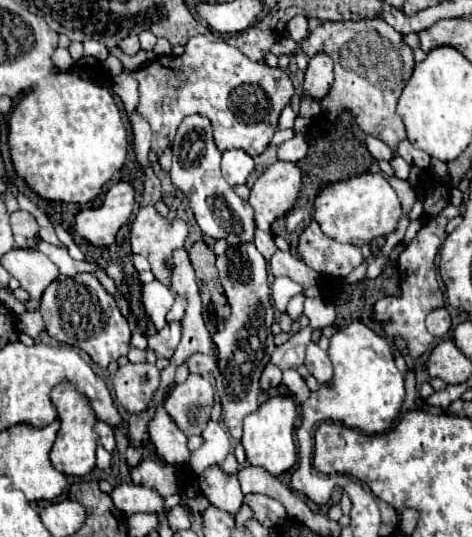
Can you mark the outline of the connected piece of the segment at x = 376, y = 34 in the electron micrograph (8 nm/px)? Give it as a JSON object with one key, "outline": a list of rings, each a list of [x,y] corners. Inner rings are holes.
{"outline":[[[381,18],[369,20],[349,20],[349,22],[325,22],[307,40],[301,42],[301,50],[307,56],[317,52],[331,52],[335,62],[335,82],[327,98],[321,100],[321,108],[329,120],[335,120],[343,110],[349,110],[357,126],[367,134],[383,140],[393,150],[401,140],[405,140],[405,128],[401,118],[395,114],[395,104],[401,96],[403,86],[413,74],[413,50],[405,44],[403,36],[395,30],[393,46],[393,28]]]}

